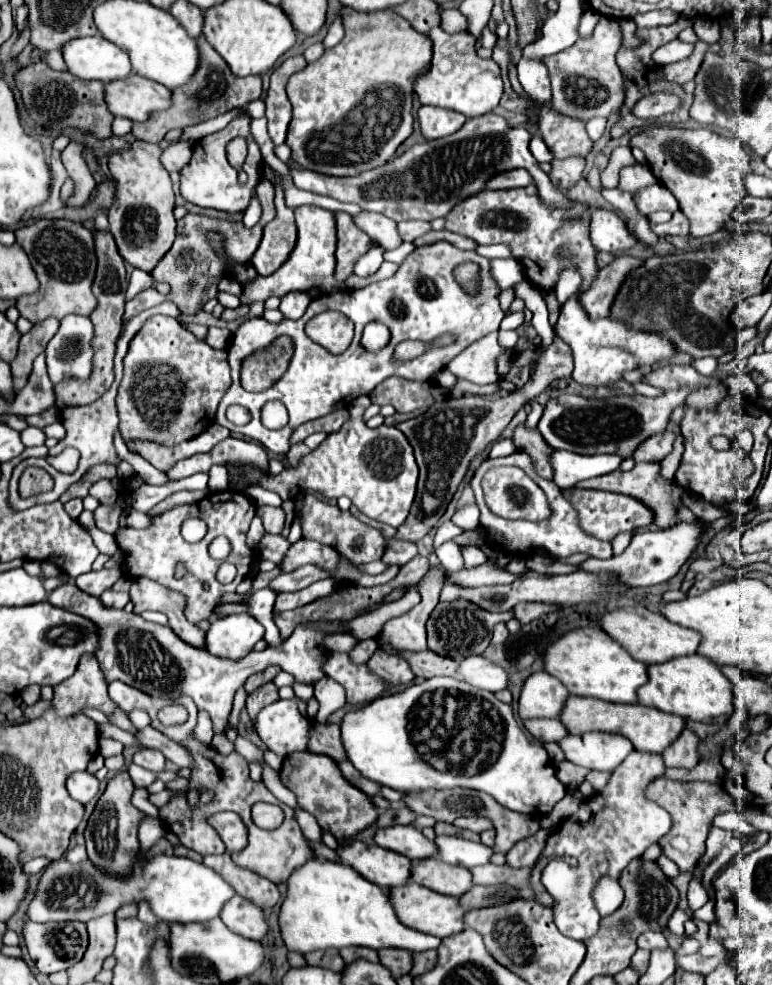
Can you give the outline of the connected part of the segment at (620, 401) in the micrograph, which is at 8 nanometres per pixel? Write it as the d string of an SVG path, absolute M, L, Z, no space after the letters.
M667 390L657 398L645 398L641 394L635 396L611 396L611 398L583 398L579 394L563 394L559 398L553 398L547 402L543 416L539 420L539 432L543 438L553 446L555 450L569 450L577 454L619 454L619 456L631 456L635 448L653 436L655 432L663 432L667 424L667 416L673 412L675 406L683 404L683 400L689 396L691 390Z

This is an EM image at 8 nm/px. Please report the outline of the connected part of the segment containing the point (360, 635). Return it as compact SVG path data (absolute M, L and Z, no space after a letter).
M411 586L411 590L409 590L401 600L383 604L383 606L379 606L377 610L373 610L373 612L369 612L369 614L363 614L363 616L359 616L359 618L355 618L355 620L351 620L351 622L347 622L339 632L351 634L357 642L367 640L367 638L375 638L377 634L381 634L381 628L383 628L383 624L385 624L387 620L405 614L405 612L407 612L409 608L413 608L417 602L419 602L417 586Z

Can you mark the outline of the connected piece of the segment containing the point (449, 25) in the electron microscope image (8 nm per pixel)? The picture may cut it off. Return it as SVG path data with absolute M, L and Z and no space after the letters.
M441 10L441 28L445 32L463 32L467 30L467 20L459 10Z

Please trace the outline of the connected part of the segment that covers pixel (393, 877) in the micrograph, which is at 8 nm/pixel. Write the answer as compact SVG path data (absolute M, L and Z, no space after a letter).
M361 840L341 844L335 852L343 864L349 864L361 876L381 886L383 890L393 886L405 886L409 880L411 860L397 852Z

